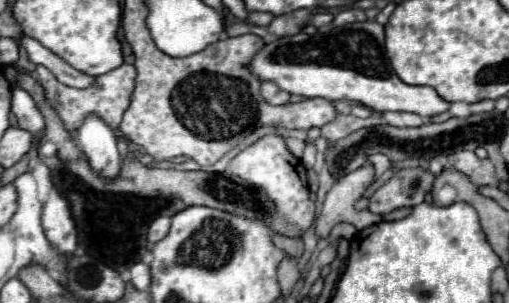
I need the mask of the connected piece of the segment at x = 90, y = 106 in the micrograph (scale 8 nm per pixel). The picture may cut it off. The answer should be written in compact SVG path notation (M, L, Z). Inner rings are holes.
M43 65L37 67L37 75L39 83L43 85L45 89L45 95L47 95L47 101L49 105L59 113L59 117L63 119L65 127L69 131L77 129L83 121L83 117L87 113L95 113L99 115L111 129L117 129L119 123L121 123L121 117L125 113L125 109L129 107L129 101L131 101L131 95L133 95L133 89L135 89L135 77L137 77L137 71L133 65L121 65L101 77L97 77L97 81L87 87L87 89L73 89L73 87L67 87L67 85L61 85L53 73L49 73L49 69L45 69Z

